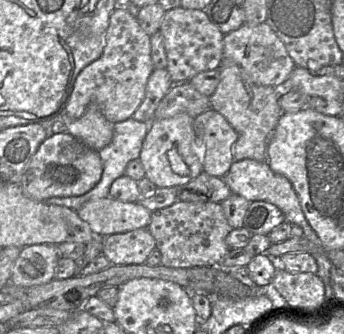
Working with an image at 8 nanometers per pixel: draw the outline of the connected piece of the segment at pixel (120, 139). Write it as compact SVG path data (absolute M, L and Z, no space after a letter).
M133 117L114 123L111 142L98 151L103 164L100 181L80 196L52 197L45 201L48 204L61 205L76 211L89 200L109 196L113 181L124 175L127 164L131 160L139 159L149 124L137 121Z

